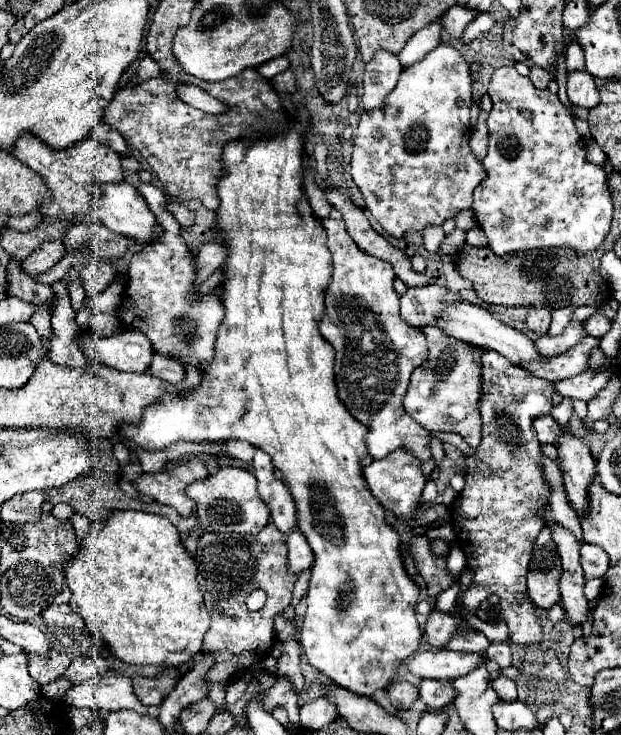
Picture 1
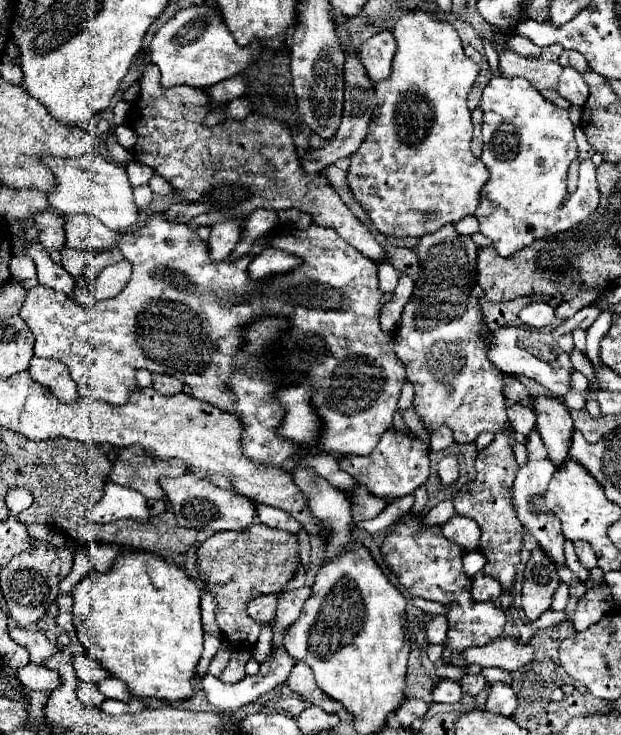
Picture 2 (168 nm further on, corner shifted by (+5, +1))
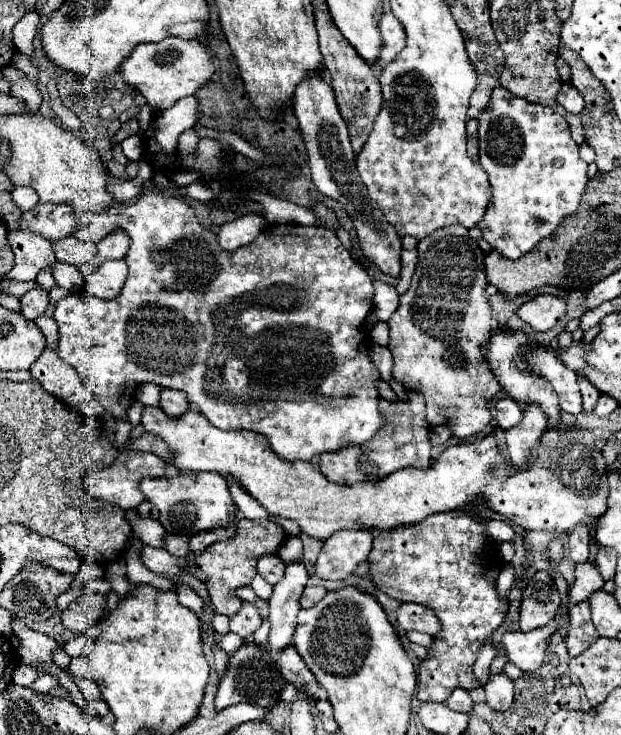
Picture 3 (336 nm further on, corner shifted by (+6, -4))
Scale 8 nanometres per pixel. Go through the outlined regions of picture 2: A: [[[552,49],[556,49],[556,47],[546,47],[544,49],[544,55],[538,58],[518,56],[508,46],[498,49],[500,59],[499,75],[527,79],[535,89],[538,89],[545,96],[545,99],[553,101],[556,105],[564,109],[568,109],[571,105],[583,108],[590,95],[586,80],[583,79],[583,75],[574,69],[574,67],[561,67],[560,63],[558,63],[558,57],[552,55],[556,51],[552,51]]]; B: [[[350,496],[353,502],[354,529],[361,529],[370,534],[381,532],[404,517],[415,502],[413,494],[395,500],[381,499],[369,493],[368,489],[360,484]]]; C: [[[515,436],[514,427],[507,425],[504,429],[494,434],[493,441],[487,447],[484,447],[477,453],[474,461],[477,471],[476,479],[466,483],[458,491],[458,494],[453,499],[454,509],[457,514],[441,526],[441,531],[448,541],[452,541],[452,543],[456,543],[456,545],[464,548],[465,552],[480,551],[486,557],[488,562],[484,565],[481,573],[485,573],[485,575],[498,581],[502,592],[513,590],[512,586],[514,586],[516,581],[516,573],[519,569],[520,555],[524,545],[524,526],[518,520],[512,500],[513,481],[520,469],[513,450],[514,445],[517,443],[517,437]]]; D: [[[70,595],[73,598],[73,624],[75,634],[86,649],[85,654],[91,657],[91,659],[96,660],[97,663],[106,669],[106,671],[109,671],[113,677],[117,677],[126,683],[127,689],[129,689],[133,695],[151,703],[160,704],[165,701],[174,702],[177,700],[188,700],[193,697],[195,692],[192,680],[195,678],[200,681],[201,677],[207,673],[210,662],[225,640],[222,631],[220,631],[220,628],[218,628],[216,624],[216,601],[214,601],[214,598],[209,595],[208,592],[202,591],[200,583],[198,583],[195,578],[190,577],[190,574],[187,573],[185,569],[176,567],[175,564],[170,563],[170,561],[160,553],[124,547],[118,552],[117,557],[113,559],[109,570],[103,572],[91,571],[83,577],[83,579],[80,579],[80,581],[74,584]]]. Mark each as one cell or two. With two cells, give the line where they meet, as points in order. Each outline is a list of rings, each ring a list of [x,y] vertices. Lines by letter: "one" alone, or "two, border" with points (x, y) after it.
A: two, border (563, 67), (558, 77), (556, 89), (570, 105)
B: two, border (389, 500), (377, 515), (355, 522)
C: two, border (456, 514), (468, 516), (479, 527), (480, 533), (476, 547), (477, 550)
D: two, border (202, 591), (200, 593), (202, 652), (199, 661), (194, 667), (195, 677)

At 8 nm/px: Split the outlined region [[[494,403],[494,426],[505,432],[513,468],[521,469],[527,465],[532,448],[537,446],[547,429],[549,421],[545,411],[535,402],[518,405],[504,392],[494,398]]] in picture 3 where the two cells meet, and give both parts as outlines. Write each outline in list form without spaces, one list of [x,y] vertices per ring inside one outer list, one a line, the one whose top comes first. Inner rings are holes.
[[[500,393],[498,397],[494,398],[495,410],[493,412],[494,426],[502,428],[503,431],[512,429],[516,426],[522,417],[520,405],[509,397],[507,393]]]
[[[535,402],[520,405],[520,408],[522,417],[519,423],[512,429],[504,430],[506,447],[511,455],[512,466],[516,469],[527,465],[532,448],[540,442],[549,423],[545,411]]]

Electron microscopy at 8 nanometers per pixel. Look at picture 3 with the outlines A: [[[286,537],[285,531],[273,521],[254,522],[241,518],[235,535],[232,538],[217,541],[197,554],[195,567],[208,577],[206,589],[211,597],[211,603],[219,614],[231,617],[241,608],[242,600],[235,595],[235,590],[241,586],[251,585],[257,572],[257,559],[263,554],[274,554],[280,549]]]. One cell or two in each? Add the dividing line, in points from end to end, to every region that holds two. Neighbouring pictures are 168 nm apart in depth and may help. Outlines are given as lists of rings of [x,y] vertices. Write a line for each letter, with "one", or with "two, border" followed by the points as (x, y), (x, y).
A: one

